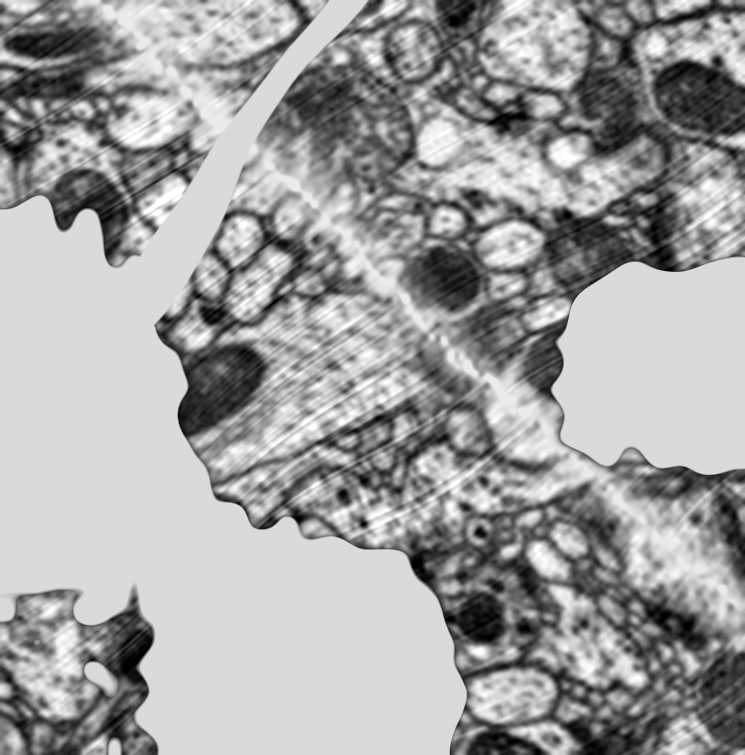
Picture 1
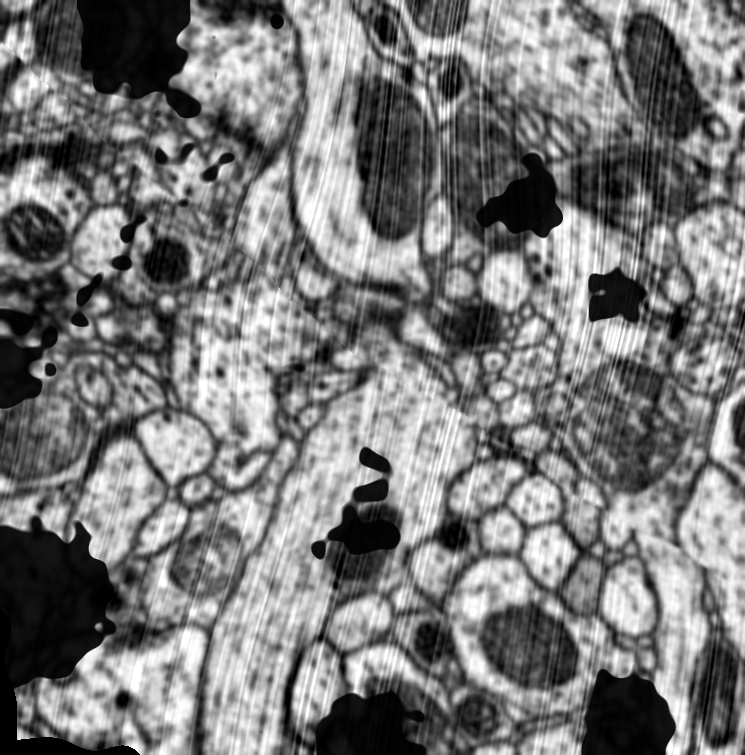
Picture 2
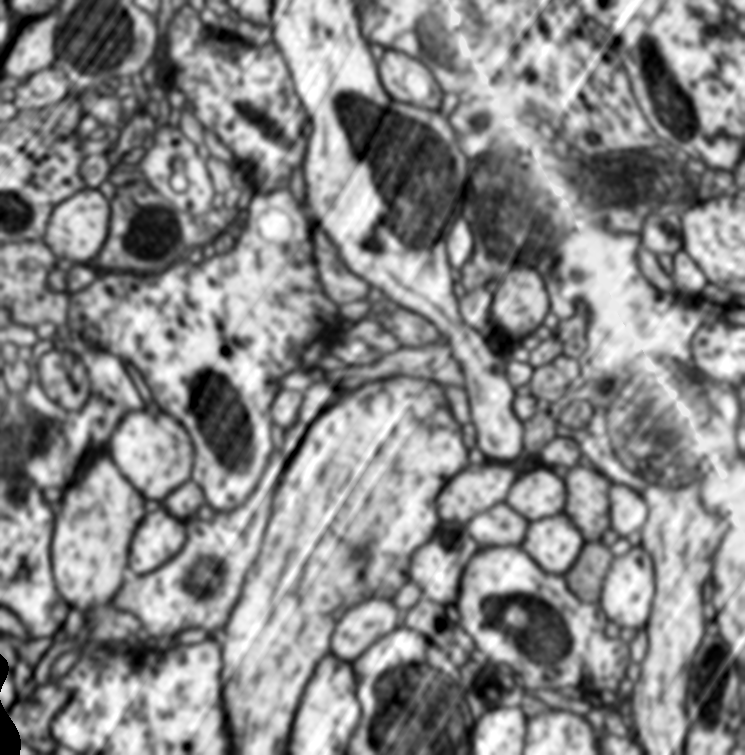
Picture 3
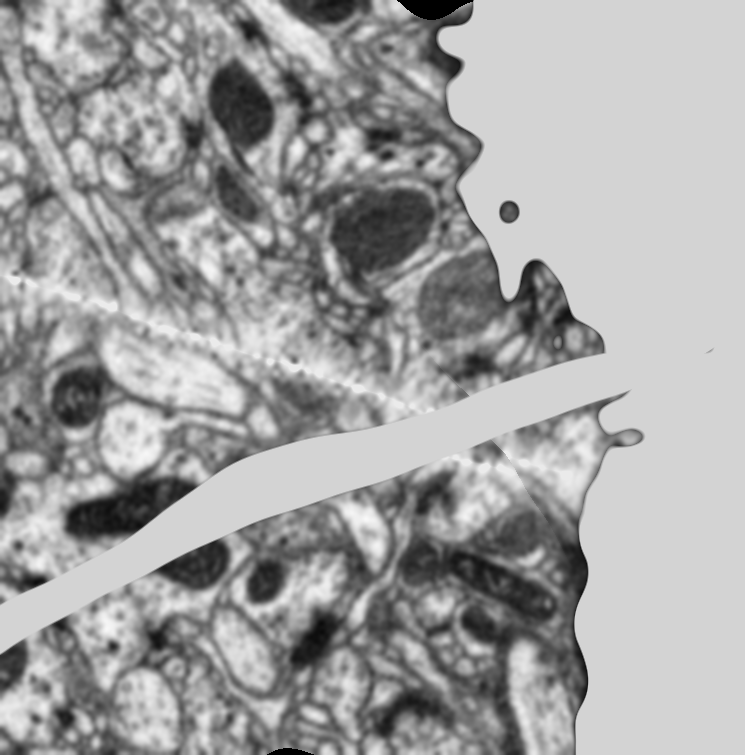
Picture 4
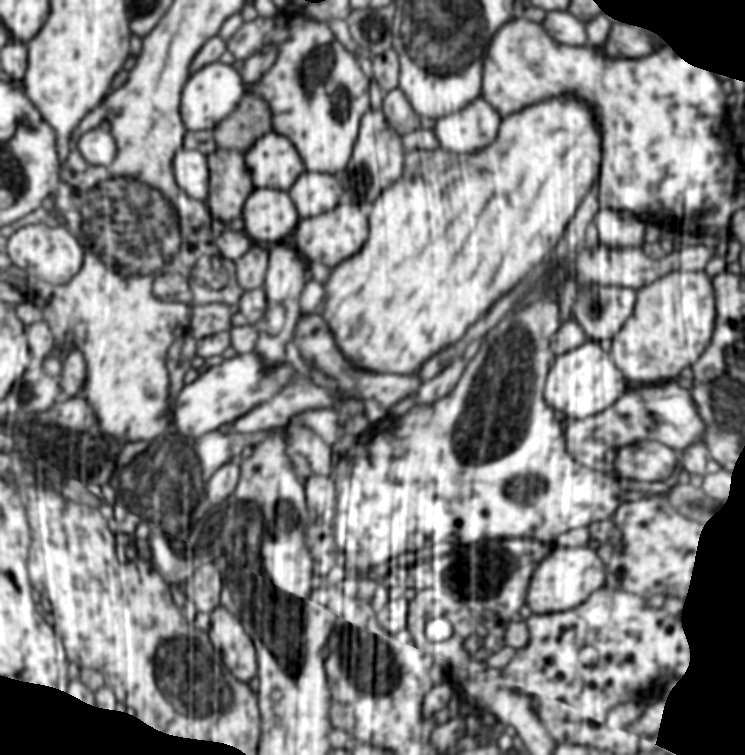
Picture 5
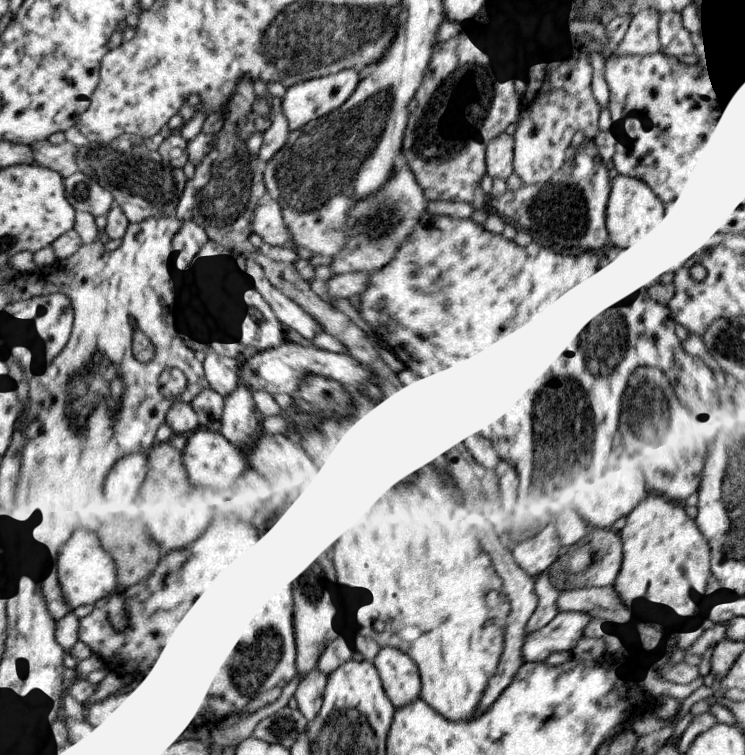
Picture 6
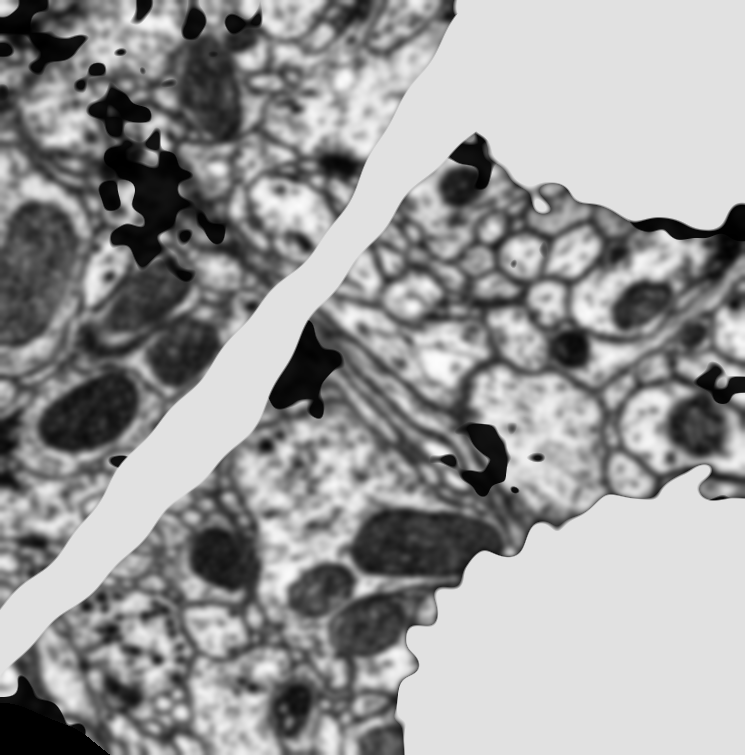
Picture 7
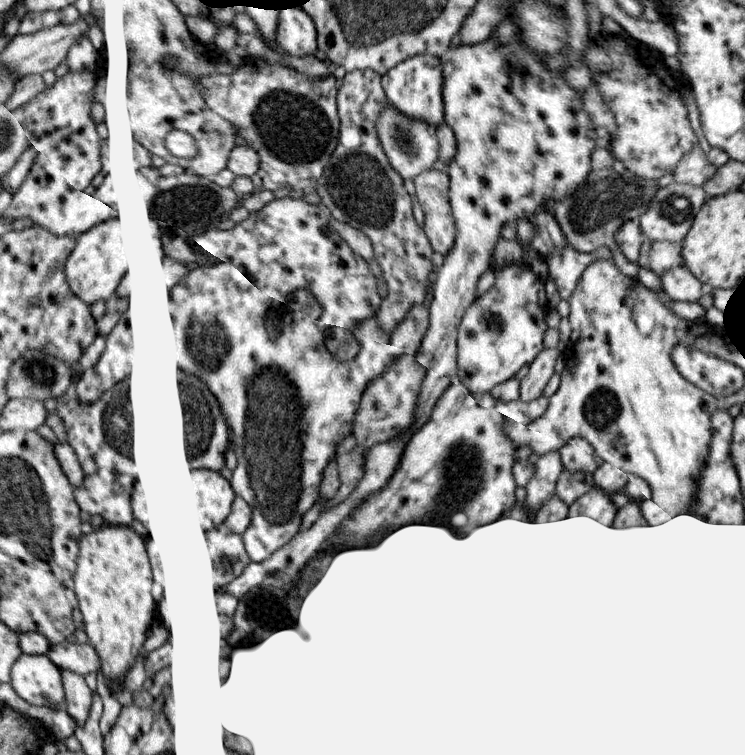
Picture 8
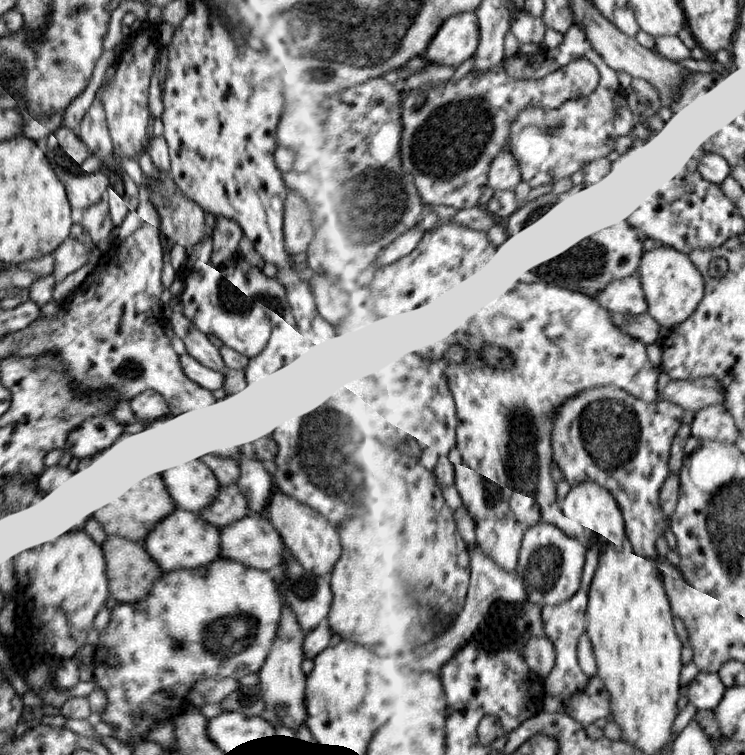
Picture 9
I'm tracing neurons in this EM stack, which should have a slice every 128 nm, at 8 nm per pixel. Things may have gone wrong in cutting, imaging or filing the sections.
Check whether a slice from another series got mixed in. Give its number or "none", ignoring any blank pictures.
4

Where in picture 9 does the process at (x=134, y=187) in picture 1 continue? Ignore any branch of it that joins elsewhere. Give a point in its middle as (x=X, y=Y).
(x=131, y=571)

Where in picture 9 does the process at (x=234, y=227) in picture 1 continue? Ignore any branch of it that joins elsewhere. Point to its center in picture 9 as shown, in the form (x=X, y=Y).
(x=189, y=483)

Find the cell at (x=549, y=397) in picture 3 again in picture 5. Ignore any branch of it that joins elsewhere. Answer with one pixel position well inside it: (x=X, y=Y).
(x=169, y=284)

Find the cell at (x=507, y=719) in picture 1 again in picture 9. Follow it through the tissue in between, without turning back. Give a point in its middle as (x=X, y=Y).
(x=674, y=288)

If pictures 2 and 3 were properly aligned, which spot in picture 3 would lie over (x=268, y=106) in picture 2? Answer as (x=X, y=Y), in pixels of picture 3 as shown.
(x=259, y=130)

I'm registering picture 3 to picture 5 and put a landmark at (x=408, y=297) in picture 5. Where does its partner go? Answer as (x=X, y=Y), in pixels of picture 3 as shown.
(x=374, y=471)

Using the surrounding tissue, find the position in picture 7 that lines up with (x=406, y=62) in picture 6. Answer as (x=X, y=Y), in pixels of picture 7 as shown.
(x=50, y=359)

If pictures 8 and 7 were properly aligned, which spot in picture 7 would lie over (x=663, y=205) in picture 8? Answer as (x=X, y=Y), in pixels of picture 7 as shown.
(x=230, y=46)

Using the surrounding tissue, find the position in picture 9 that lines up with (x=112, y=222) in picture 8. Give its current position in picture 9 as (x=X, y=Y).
(x=666, y=247)

